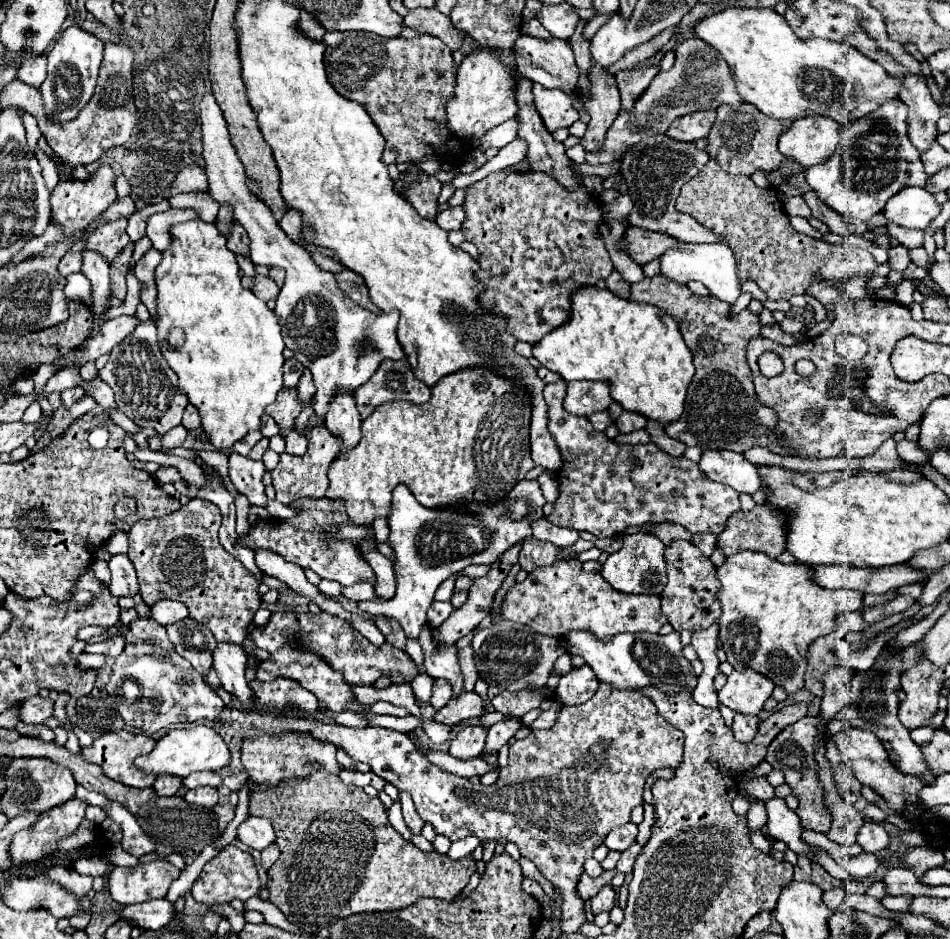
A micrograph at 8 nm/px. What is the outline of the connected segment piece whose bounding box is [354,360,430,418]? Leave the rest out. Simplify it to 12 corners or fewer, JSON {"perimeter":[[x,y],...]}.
{"perimeter":[[384,360],[354,392],[366,418],[388,400],[422,404],[430,388],[404,360]]}

